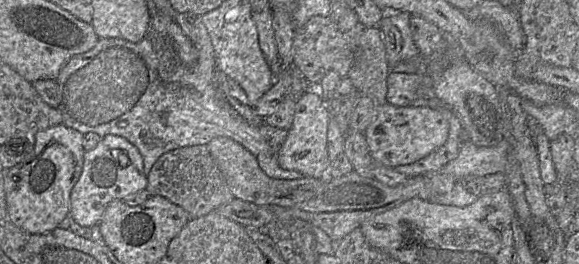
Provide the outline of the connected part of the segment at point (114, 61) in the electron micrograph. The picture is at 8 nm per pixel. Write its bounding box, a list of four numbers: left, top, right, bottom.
[56,36,306,180]

